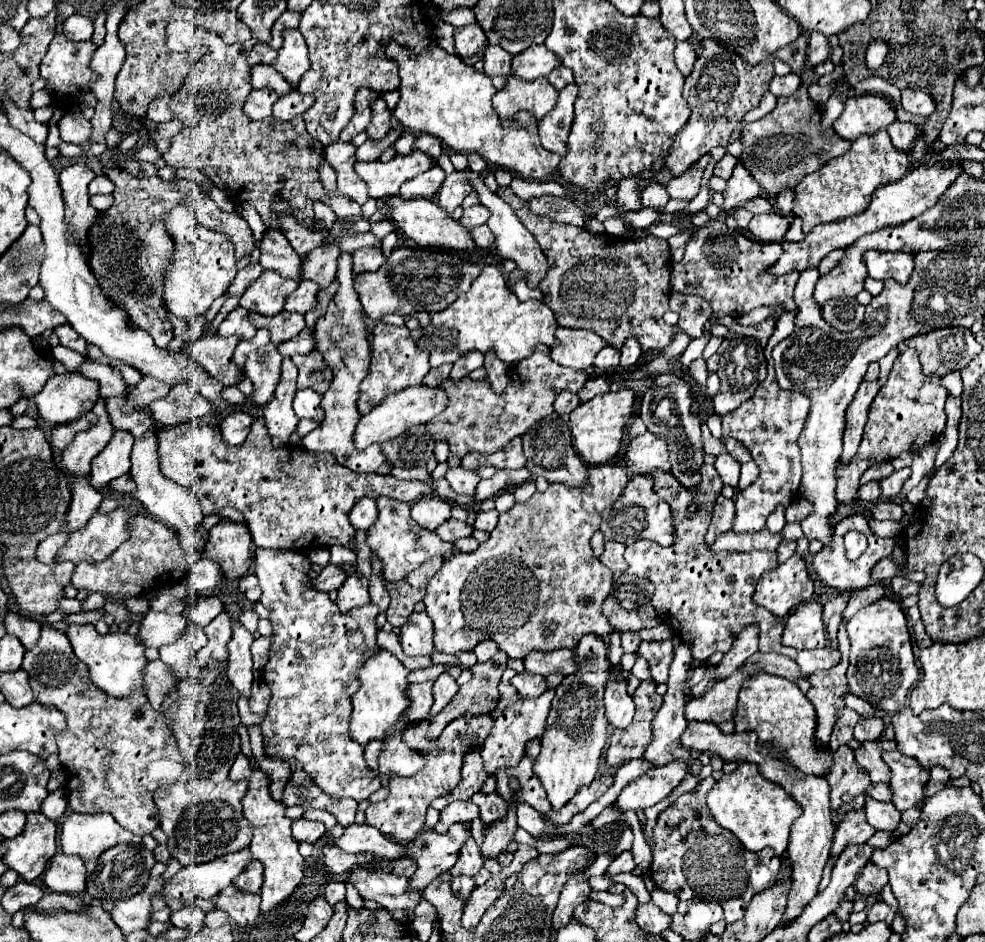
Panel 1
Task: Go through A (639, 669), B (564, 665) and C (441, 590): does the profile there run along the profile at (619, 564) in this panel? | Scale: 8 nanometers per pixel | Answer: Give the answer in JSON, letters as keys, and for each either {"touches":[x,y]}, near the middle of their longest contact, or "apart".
{"A":"apart","B":"apart","C":{"touches":[604,565]}}

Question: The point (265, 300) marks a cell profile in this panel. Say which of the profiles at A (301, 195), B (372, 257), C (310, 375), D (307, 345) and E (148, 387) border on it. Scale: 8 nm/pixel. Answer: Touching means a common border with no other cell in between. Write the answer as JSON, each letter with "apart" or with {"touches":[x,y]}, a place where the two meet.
{"A":"apart","B":"apart","C":"apart","D":"apart","E":"apart"}

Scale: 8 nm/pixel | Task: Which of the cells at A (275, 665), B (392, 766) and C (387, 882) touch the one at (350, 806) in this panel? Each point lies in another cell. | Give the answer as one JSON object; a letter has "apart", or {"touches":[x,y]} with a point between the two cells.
{"A":{"touches":[352,798]},"B":"apart","C":"apart"}

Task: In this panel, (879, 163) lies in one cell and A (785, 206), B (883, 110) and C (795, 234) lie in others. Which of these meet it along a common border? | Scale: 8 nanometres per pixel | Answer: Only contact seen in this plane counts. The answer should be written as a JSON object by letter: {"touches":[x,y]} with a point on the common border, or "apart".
{"A":{"touches":[793,200]},"B":{"touches":[875,132]},"C":{"touches":[801,221]}}

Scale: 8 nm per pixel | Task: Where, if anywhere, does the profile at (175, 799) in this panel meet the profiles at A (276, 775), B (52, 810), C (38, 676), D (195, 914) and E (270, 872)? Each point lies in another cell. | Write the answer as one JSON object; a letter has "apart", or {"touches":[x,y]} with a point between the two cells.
{"A":"apart","B":"apart","C":{"touches":[161,781]},"D":"apart","E":{"touches":[242,806]}}

